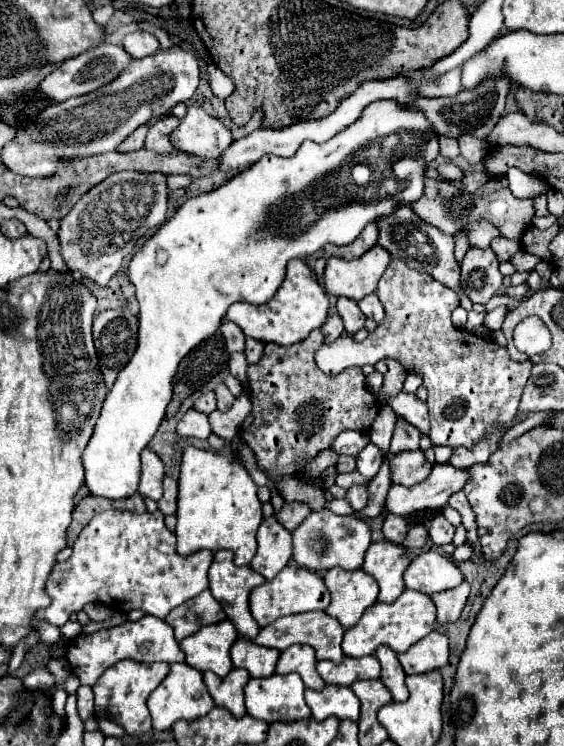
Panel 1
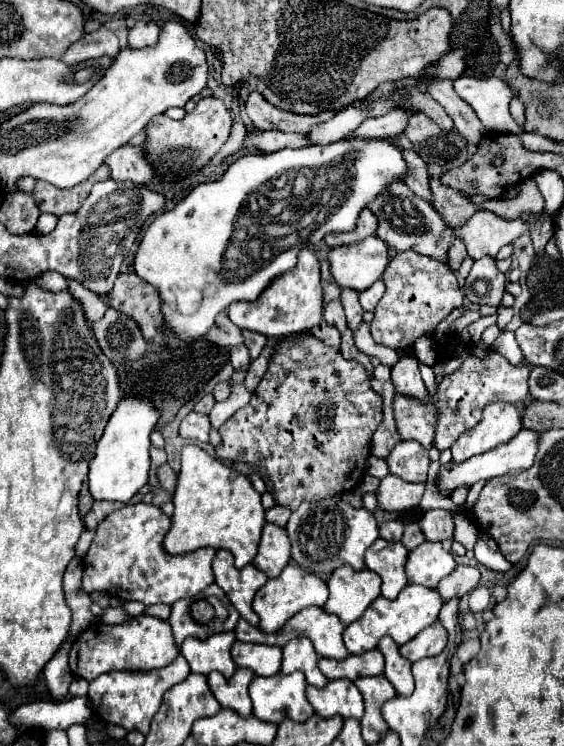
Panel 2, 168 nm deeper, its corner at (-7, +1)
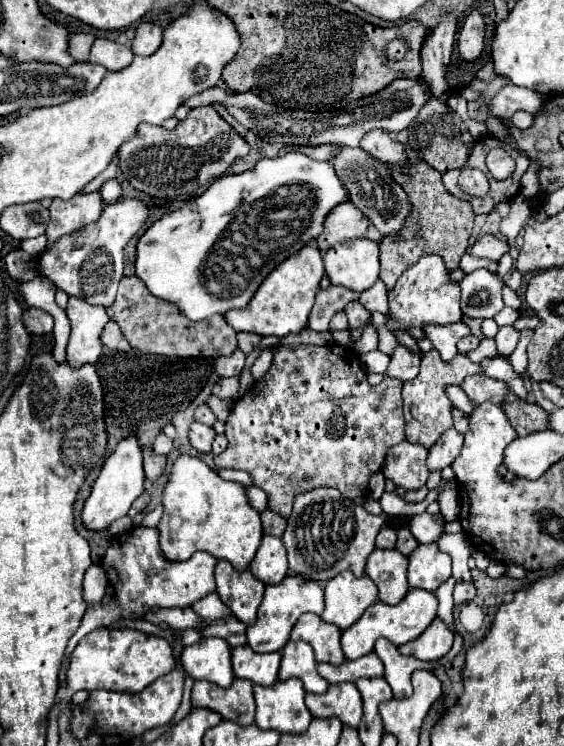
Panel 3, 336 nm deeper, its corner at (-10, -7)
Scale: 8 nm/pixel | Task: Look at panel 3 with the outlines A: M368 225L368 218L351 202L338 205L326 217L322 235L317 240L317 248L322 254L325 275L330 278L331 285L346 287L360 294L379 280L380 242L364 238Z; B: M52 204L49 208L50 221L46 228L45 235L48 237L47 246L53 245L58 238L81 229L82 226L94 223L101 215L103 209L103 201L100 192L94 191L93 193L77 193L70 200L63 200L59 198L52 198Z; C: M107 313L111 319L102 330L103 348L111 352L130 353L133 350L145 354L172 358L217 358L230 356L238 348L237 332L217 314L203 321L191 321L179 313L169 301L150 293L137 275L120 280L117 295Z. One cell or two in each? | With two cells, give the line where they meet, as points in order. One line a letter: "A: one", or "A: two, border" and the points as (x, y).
A: two, border (363, 238), (344, 240), (328, 248), (322, 254)
B: one
C: two, border (111, 320), (117, 324), (133, 349)

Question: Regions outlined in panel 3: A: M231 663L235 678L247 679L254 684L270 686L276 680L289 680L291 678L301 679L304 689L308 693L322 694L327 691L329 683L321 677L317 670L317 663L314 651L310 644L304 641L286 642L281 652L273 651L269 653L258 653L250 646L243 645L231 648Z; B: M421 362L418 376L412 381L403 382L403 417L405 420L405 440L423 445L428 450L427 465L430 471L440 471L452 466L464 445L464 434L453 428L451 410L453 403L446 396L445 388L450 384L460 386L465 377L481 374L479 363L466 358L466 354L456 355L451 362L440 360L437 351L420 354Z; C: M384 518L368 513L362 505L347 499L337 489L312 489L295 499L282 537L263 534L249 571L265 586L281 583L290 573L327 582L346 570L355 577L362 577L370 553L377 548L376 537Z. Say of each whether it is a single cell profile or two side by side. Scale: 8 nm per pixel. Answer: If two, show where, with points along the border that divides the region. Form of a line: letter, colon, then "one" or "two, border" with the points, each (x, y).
A: two, border (281, 652), (281, 660), (277, 670), (278, 679)
B: two, border (452, 428), (448, 428), (428, 450)
C: two, border (281, 537), (286, 555), (290, 572)

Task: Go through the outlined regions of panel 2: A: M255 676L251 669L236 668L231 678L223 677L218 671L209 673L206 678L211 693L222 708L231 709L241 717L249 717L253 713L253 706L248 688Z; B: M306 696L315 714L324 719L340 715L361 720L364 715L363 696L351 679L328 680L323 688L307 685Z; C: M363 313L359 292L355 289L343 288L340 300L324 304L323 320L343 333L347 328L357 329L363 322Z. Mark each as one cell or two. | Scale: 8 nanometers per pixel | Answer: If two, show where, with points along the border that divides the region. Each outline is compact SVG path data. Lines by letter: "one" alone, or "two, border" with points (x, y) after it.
A: one
B: one
C: two, border (340, 300), (344, 314), (348, 327)

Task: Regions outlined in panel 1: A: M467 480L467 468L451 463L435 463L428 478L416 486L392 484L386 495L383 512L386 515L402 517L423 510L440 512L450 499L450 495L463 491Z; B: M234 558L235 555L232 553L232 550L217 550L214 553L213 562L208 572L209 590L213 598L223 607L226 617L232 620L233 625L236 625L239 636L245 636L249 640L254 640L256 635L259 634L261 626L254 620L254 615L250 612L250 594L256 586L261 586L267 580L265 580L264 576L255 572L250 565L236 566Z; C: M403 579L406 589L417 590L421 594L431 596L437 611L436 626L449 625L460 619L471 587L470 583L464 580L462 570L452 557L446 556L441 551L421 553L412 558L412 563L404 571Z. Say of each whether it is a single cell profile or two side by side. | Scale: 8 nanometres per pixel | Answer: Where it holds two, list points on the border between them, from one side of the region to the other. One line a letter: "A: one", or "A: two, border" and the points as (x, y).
A: one
B: one
C: two, border (465, 581), (462, 581), (453, 588), (434, 593), (431, 597)

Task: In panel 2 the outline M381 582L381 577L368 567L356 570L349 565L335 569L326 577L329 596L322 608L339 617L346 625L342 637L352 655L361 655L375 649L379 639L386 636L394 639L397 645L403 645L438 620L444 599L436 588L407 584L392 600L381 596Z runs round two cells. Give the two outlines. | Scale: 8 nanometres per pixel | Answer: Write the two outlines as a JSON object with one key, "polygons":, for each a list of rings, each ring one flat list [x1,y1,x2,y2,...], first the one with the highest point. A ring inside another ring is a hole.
{"polygons":[[[349,565,339,567,326,577,329,596,322,608,347,626,381,596,381,582,381,577,368,567,359,570]],[[407,584,396,599,377,597,359,619,345,627,342,634,345,647,350,654,361,655,375,649,379,639,386,636,394,639,397,645,403,645,406,641,411,641,429,625,435,624,443,603,444,599,441,598,436,588,428,589,416,584]]]}

